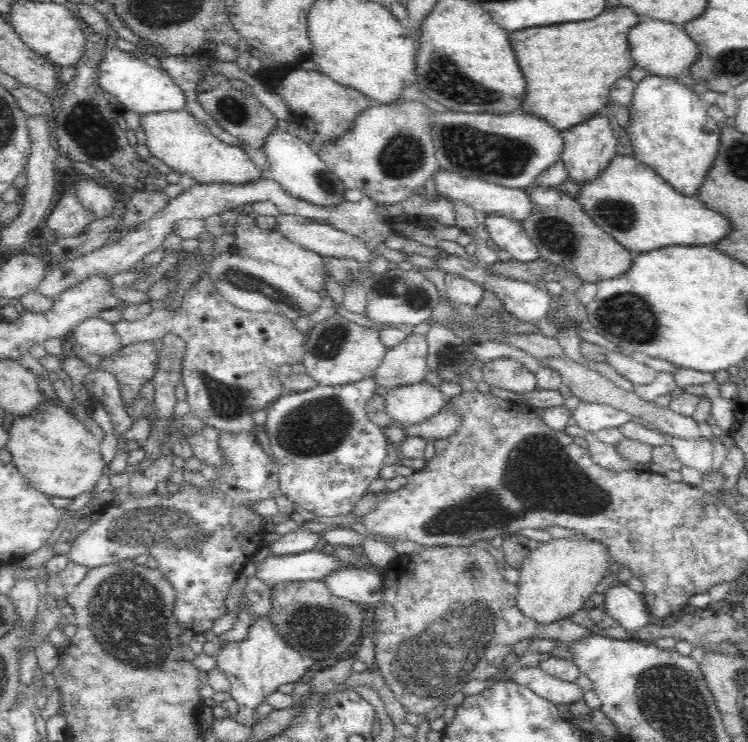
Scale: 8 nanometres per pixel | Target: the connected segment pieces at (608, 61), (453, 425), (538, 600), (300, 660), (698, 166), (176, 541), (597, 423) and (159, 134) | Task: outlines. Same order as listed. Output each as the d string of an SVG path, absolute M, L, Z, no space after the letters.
M619 5L606 8L600 16L576 24L552 24L544 28L524 28L508 33L520 70L526 78L526 96L522 100L521 113L540 117L559 131L572 128L590 116L602 113L609 104L610 88L618 78L627 76L635 61L630 53L627 35L640 16L631 8Z
M450 405L445 407L434 416L418 422L418 424L408 424L403 430L407 436L420 436L427 441L445 441L452 436L460 426L460 418L454 415L454 411L450 411Z
M581 536L552 538L542 542L524 560L518 584L518 608L528 618L544 625L574 614L596 592L596 587L608 574L612 557L608 545Z
M268 616L257 617L252 619L247 635L240 641L228 641L223 644L218 651L217 666L228 677L231 684L230 694L238 704L237 712L234 718L244 726L252 726L257 719L253 715L254 709L264 702L264 698L272 692L276 692L276 688L280 684L288 684L288 682L298 682L300 677L308 671L315 660L310 656L304 656L298 653L293 646L290 646L287 640L274 628L272 621Z
M646 76L636 84L630 106L630 120L625 132L631 140L633 155L654 170L666 183L670 184L684 196L696 194L700 184L709 172L714 156L718 152L720 128L717 122L708 115L707 106L702 103L700 94L692 88L678 84L674 78L660 78L660 76Z
M220 430L218 447L222 449L224 464L216 468L216 479L210 481L207 488L197 487L186 478L180 482L176 493L162 497L155 490L134 496L129 493L118 502L110 504L102 514L72 544L69 561L83 565L89 570L103 565L132 560L139 555L148 555L158 562L157 570L173 587L175 602L173 613L179 623L187 629L200 634L214 626L214 620L226 614L225 600L230 594L245 565L265 544L266 531L263 518L250 506L281 495L279 487L279 470L274 458L264 451L254 432L228 432Z
M584 401L572 410L572 415L578 427L594 433L602 428L616 428L631 418L631 415L613 406Z
M185 109L140 114L140 127L146 135L151 156L162 160L178 175L190 175L196 183L243 184L263 177L244 150L222 142Z

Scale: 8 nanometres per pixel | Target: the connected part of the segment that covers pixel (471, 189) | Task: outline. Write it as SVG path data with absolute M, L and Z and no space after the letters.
M440 166L435 171L434 184L438 195L448 197L450 200L464 202L477 213L488 214L492 212L510 220L522 221L530 215L532 210L532 201L524 189L508 188L490 181L456 175L456 172L450 172Z

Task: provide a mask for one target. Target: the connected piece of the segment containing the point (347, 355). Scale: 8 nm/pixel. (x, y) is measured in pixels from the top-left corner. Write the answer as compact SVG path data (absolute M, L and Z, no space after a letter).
M338 313L313 324L304 341L303 363L306 373L319 385L352 384L366 377L374 377L388 348L382 344L379 328L358 325Z

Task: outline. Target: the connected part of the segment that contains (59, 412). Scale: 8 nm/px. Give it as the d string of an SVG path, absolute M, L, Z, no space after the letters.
M53 399L26 416L14 416L5 446L17 469L38 491L50 497L75 498L96 486L104 461L100 442L76 419L72 409Z

